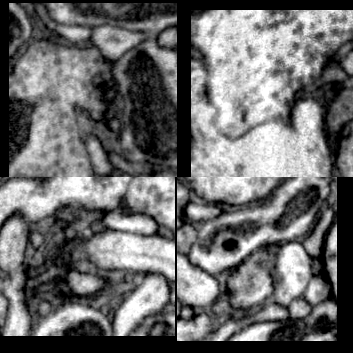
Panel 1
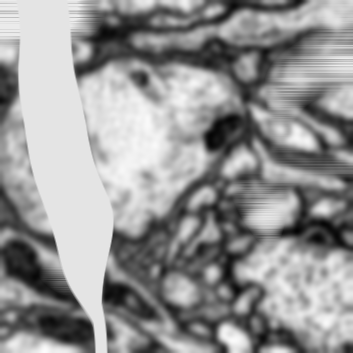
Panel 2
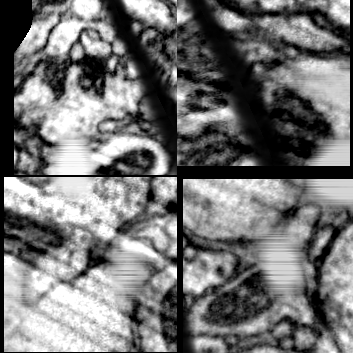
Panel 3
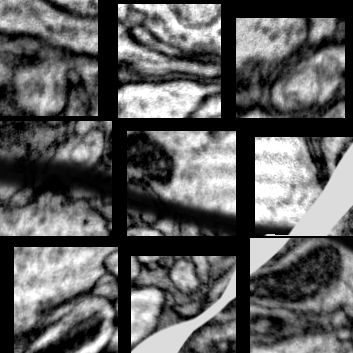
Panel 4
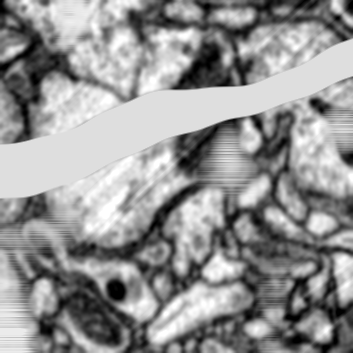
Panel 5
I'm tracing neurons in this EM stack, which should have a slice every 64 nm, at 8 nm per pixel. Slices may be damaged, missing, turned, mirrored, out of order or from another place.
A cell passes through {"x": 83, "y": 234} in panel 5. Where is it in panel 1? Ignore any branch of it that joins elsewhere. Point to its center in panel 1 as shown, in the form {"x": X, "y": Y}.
{"x": 270, "y": 176}

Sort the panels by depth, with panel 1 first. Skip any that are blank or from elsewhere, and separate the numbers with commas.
1, 5, 3, 4, 2

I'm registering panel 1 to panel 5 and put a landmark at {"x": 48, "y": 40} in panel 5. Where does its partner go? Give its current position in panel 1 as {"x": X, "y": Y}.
{"x": 314, "y": 63}

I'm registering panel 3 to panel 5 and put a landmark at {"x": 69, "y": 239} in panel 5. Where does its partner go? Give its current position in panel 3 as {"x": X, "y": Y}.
{"x": 272, "y": 223}

